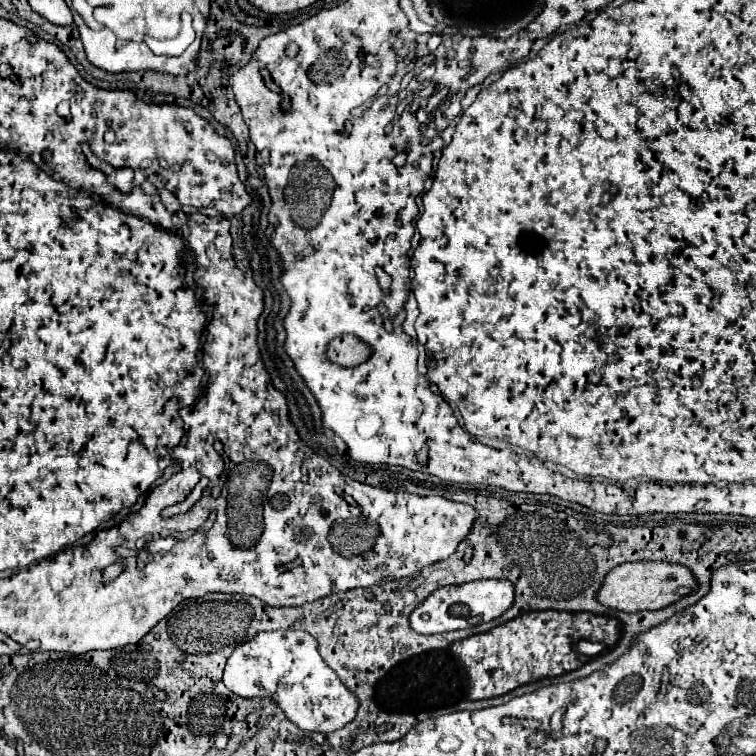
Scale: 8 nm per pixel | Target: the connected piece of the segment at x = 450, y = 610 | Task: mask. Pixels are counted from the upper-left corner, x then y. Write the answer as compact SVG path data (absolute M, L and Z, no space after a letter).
M469 581L461 585L447 585L437 591L433 591L411 615L409 625L413 631L421 635L433 635L433 633L445 633L453 629L467 629L481 621L491 621L499 615L503 615L515 599L513 583L511 581Z

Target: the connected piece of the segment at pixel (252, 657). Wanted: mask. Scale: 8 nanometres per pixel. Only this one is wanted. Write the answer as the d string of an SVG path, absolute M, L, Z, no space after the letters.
M305 631L257 633L255 639L239 645L227 659L223 683L239 697L263 697L263 689L267 689L291 723L312 732L329 733L342 728L355 718L359 707L357 697L323 663L317 641Z

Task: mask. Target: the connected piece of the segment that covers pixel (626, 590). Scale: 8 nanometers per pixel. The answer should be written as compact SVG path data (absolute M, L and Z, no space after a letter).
M635 561L617 565L609 571L597 589L597 601L609 609L617 611L647 611L647 609L663 609L681 597L689 595L697 587L695 577L683 565L663 563L663 561Z

